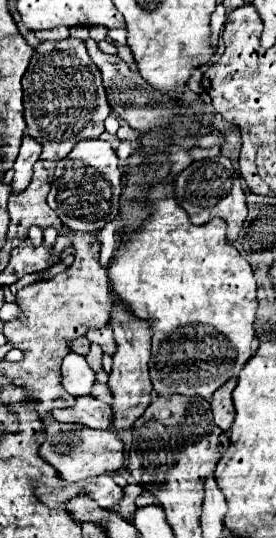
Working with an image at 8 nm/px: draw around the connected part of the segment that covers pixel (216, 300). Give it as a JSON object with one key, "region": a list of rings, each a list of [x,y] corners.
{"region":[[[157,186],[149,198],[153,202],[153,216],[143,224],[143,228],[139,232],[135,232],[135,236],[127,236],[121,244],[117,254],[113,256],[111,264],[109,264],[109,280],[111,280],[111,288],[115,288],[115,296],[119,300],[125,300],[131,306],[131,312],[139,318],[145,318],[151,322],[153,328],[153,348],[151,348],[151,362],[149,362],[149,374],[151,374],[151,382],[157,394],[161,396],[169,396],[169,394],[185,394],[185,396],[203,396],[203,398],[211,398],[211,394],[223,386],[225,380],[235,378],[239,374],[239,370],[243,368],[243,364],[249,360],[251,352],[253,352],[253,344],[255,344],[255,310],[257,310],[257,298],[255,298],[255,276],[253,270],[245,258],[245,254],[241,254],[225,236],[227,224],[223,224],[221,220],[211,220],[203,226],[195,226],[189,222],[187,214],[183,212],[181,206],[177,206],[175,196],[173,196],[173,186]]]}

